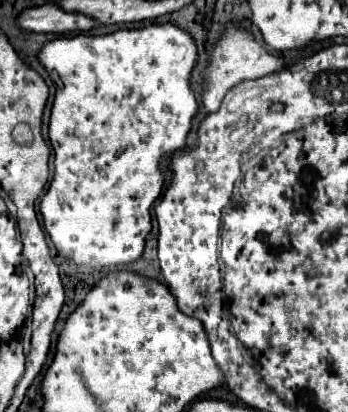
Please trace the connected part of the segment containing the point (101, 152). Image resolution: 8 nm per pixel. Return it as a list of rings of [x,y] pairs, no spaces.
[[[150,24],[140,30],[118,30],[118,32],[112,32],[106,36],[80,34],[80,36],[72,36],[72,38],[56,38],[40,50],[38,60],[46,66],[48,72],[56,72],[62,80],[62,88],[58,88],[58,92],[56,92],[52,114],[50,114],[48,138],[54,148],[54,178],[40,202],[44,228],[50,234],[56,250],[64,258],[68,258],[76,264],[86,264],[92,268],[112,268],[112,266],[122,266],[122,264],[134,262],[140,258],[140,254],[144,250],[144,238],[148,236],[148,232],[152,228],[150,208],[156,202],[156,198],[160,196],[162,184],[164,184],[164,176],[162,176],[158,164],[164,158],[164,154],[172,154],[184,146],[192,116],[198,110],[198,102],[190,90],[190,72],[196,64],[196,44],[190,34],[186,34],[184,30],[180,30],[174,24]]]

